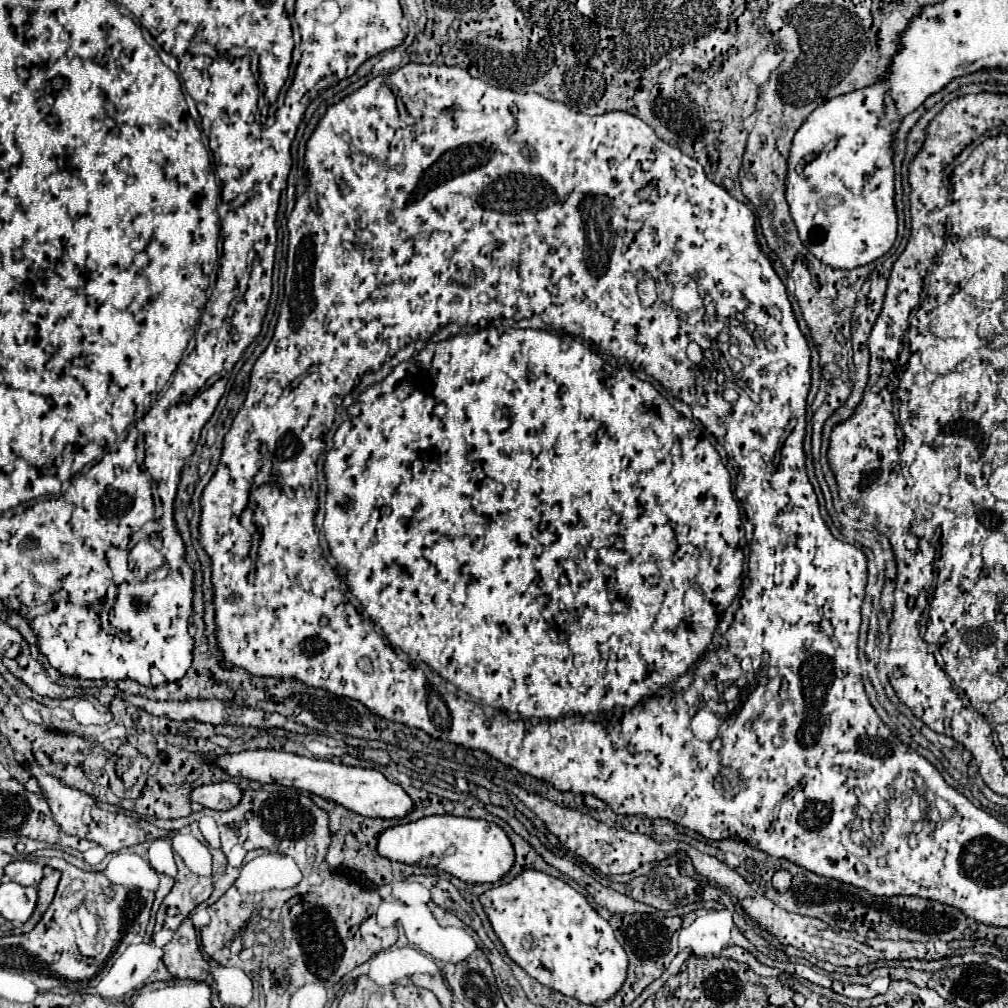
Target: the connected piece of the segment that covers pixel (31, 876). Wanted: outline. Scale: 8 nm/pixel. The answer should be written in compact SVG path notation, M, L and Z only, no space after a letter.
M15 860L5 866L5 876L21 886L37 886L43 878L43 866L29 860Z

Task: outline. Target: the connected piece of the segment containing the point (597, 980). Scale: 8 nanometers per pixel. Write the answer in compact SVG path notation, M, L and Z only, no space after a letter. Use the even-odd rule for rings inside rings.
M525 870L509 884L501 884L499 888L483 892L479 896L479 902L483 904L491 928L501 940L507 956L543 986L577 998L583 1004L605 1002L623 986L623 980L627 976L625 950L617 942L609 922L603 920L597 910L587 902L587 898L571 888L567 882L537 870Z

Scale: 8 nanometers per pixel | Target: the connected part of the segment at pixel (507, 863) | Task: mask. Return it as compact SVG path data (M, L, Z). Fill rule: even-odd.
M425 816L409 824L387 828L377 836L377 852L393 862L435 866L473 884L501 880L515 862L513 844L497 824L459 816Z

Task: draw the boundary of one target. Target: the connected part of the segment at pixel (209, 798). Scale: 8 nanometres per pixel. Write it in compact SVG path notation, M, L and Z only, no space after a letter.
M233 782L205 784L205 786L193 788L193 792L189 794L189 800L201 804L203 808L227 810L227 808L233 808L241 800L241 788Z

